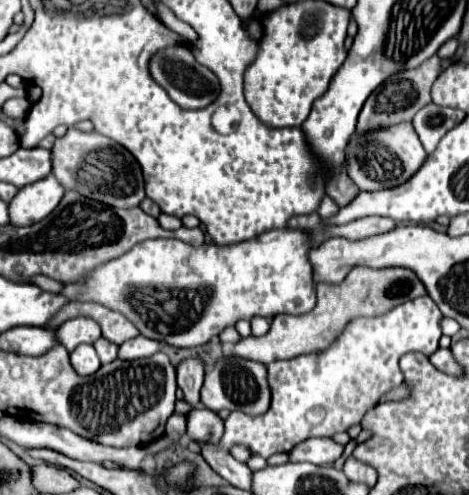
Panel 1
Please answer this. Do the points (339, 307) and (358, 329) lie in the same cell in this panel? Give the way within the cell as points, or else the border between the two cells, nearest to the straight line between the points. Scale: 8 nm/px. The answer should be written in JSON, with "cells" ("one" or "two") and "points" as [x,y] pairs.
{"cells":"two","points":[[307,354],[323,352],[323,350],[329,348],[345,331],[347,324],[350,324],[353,320],[383,315],[395,306],[406,302]]}

